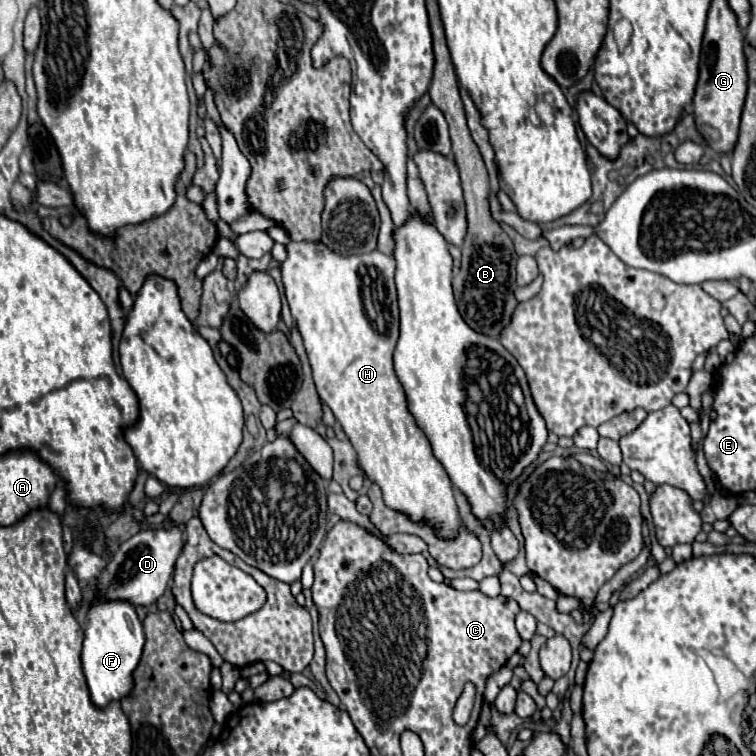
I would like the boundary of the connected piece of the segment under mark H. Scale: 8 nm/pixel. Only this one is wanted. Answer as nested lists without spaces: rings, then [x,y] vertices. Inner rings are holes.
[[[321,241],[287,243],[287,259],[281,263],[281,277],[285,283],[285,295],[295,317],[297,329],[303,337],[311,369],[315,373],[315,385],[319,397],[331,407],[335,419],[341,423],[351,445],[357,449],[359,465],[371,481],[383,491],[387,507],[407,513],[413,521],[427,521],[437,529],[443,539],[457,535],[461,525],[453,487],[443,465],[433,457],[425,433],[417,429],[417,421],[405,405],[405,391],[397,381],[393,369],[393,349],[399,337],[399,307],[395,291],[395,261],[381,251],[341,257],[329,251]]]

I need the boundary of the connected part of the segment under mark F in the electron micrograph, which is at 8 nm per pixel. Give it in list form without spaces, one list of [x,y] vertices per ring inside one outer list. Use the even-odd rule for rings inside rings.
[[[93,601],[89,605],[85,621],[85,639],[81,649],[83,673],[87,677],[91,699],[97,707],[105,707],[109,701],[119,701],[133,689],[133,669],[139,663],[145,635],[143,625],[129,601]]]

